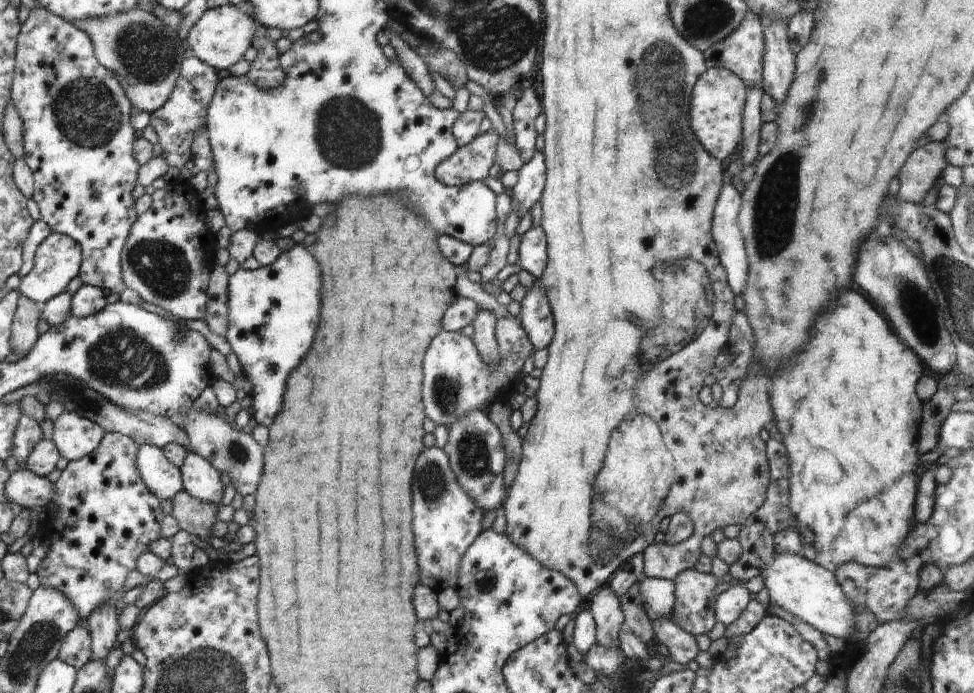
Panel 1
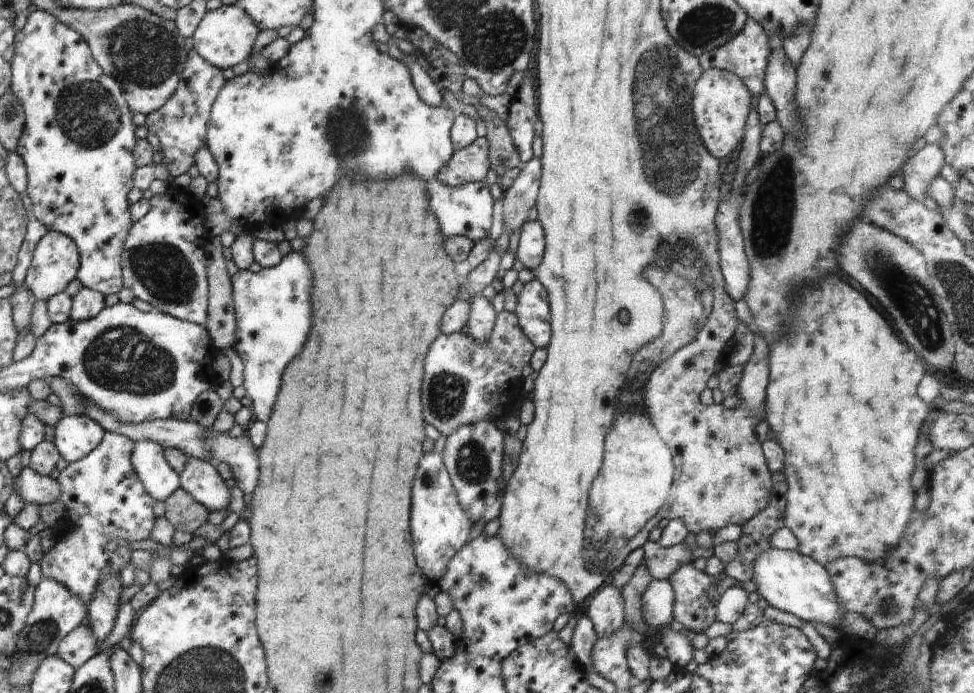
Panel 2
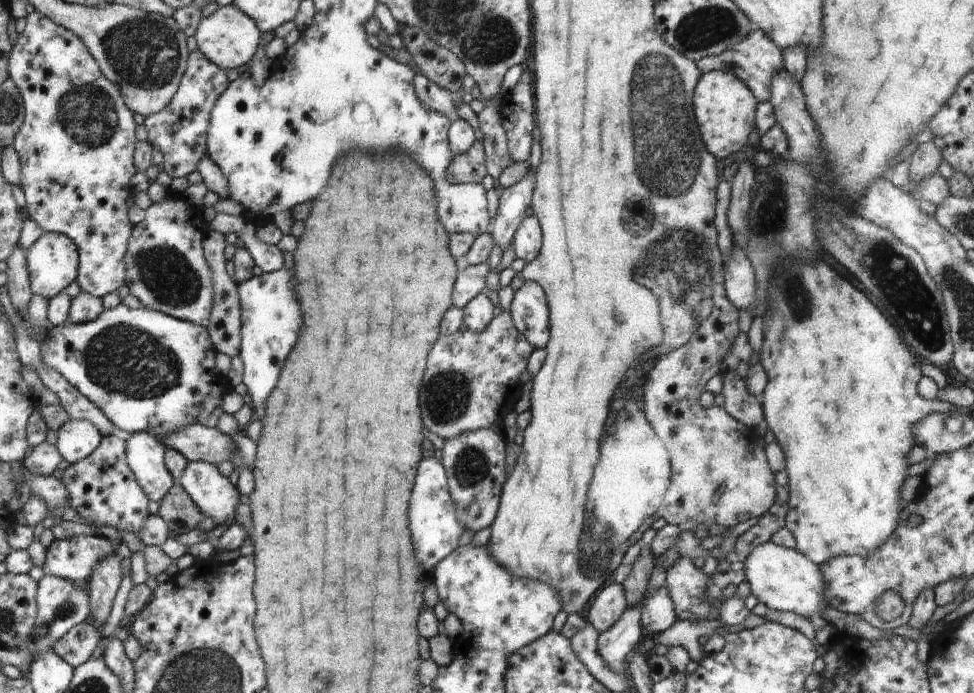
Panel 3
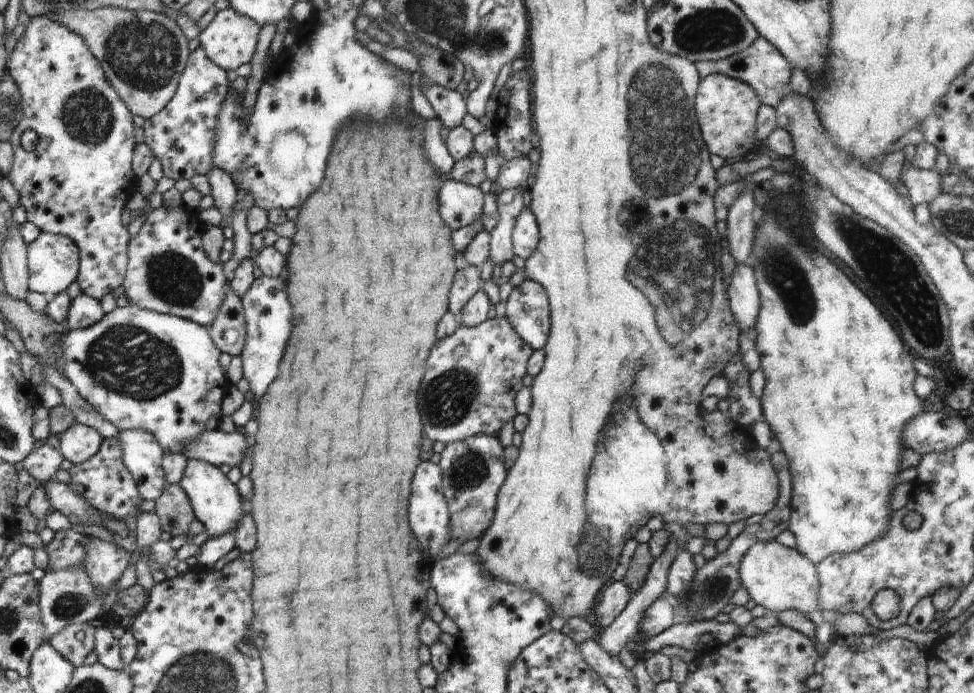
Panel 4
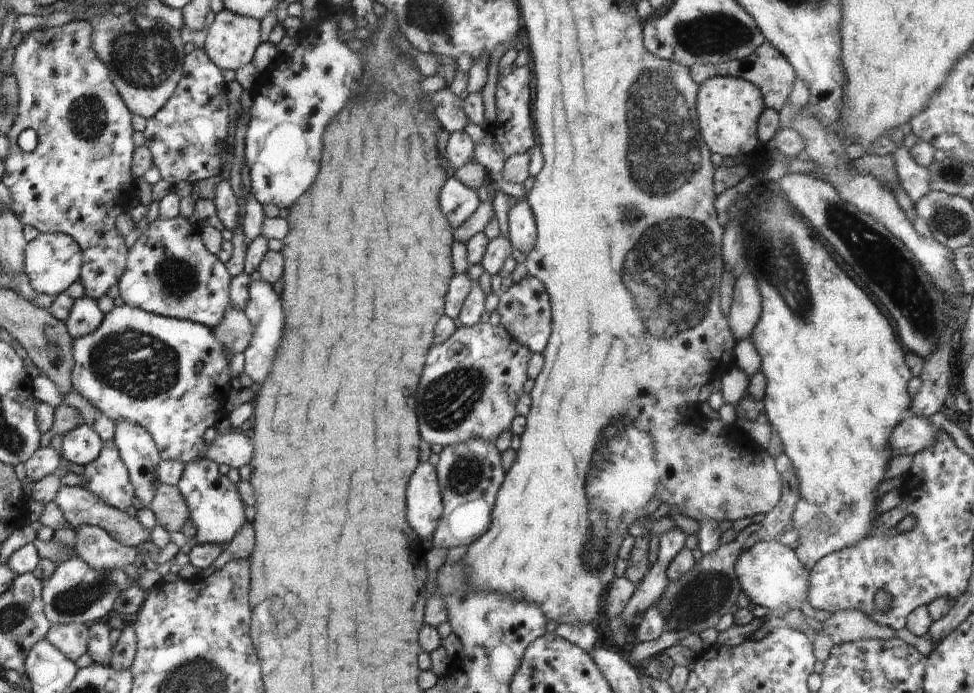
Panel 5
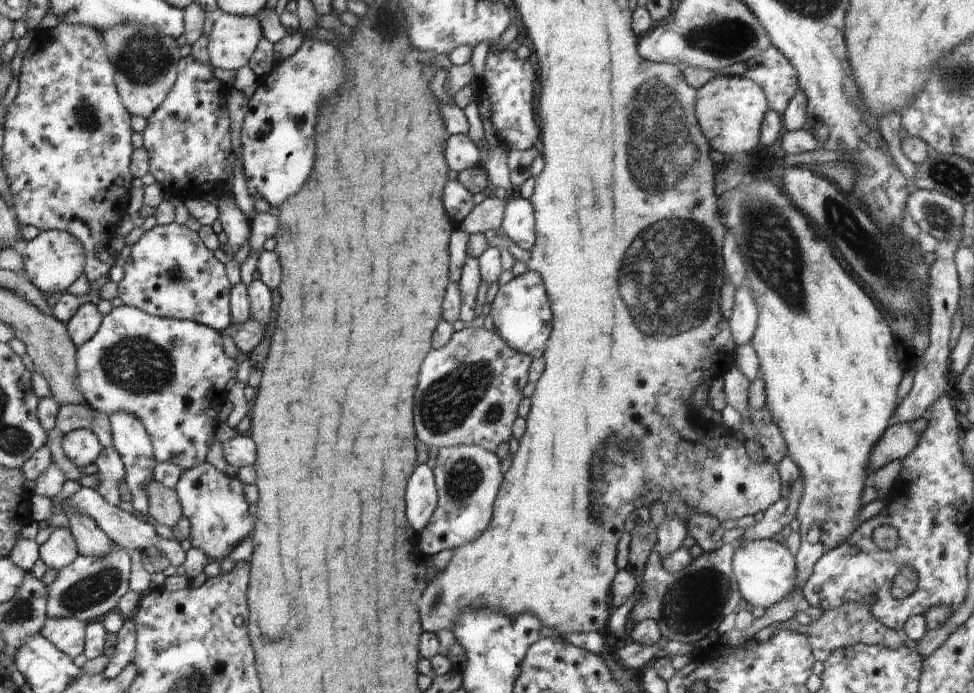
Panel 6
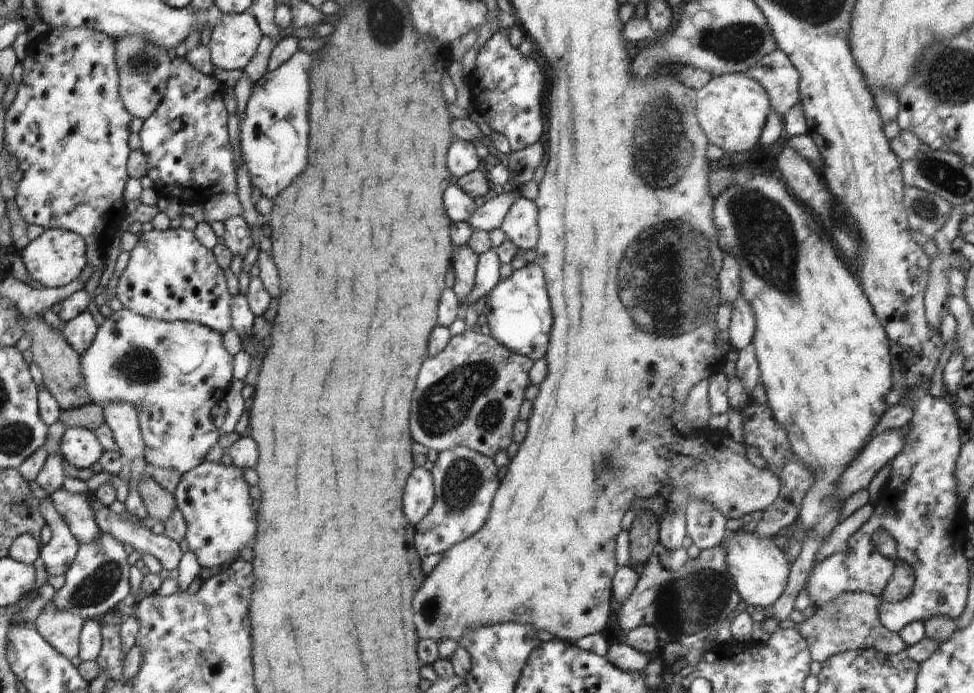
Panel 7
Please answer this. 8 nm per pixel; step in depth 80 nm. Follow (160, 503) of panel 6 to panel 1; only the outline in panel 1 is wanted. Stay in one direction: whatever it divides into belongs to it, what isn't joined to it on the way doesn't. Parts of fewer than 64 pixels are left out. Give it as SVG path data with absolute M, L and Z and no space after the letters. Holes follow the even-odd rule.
M183 488L178 491L172 498L172 513L171 515L176 519L177 525L182 531L188 534L199 536L204 544L207 542L208 537L213 537L211 530L212 525L217 521L218 505L214 503L207 503L188 494Z

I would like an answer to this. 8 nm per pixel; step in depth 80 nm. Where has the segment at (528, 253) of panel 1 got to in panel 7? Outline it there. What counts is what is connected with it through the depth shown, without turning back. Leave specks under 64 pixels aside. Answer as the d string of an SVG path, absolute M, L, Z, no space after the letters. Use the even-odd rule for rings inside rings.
M520 197L504 217L501 229L522 250L532 250L539 241L537 206L534 201Z

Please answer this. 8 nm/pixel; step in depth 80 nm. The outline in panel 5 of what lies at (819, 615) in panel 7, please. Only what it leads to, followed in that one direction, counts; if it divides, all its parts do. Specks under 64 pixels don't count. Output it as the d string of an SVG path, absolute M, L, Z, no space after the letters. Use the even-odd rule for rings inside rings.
M840 610L831 613L822 622L822 630L817 632L813 643L814 657L825 662L831 649L842 642L850 643L864 638L889 640L893 637L892 629L878 626L861 610Z

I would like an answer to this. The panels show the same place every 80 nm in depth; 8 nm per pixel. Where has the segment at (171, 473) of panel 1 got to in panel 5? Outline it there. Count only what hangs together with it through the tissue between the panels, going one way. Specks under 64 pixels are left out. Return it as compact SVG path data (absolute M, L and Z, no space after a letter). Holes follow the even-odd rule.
M116 422L114 444L121 454L121 460L129 470L130 481L136 490L136 496L148 507L156 488L161 485L156 466L161 462L160 452L152 436L140 425L132 422Z

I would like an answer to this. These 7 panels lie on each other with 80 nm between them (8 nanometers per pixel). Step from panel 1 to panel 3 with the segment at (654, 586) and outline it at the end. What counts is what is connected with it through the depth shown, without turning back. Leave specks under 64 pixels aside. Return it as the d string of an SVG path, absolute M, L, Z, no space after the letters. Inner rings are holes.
M666 584L644 598L640 614L641 626L652 634L661 634L676 624L677 616Z

